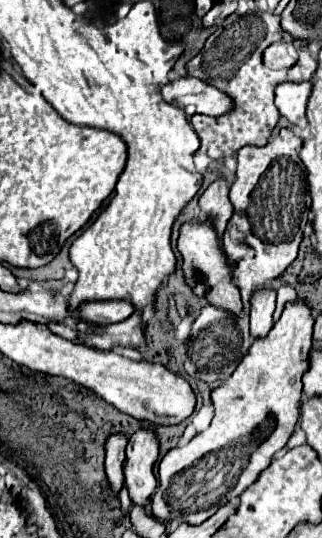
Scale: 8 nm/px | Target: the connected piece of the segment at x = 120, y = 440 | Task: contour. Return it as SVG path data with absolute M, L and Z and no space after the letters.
M110 434L106 440L106 476L112 484L112 488L118 492L122 488L124 482L124 474L122 474L122 462L124 462L124 450L128 444L128 436L126 434Z

